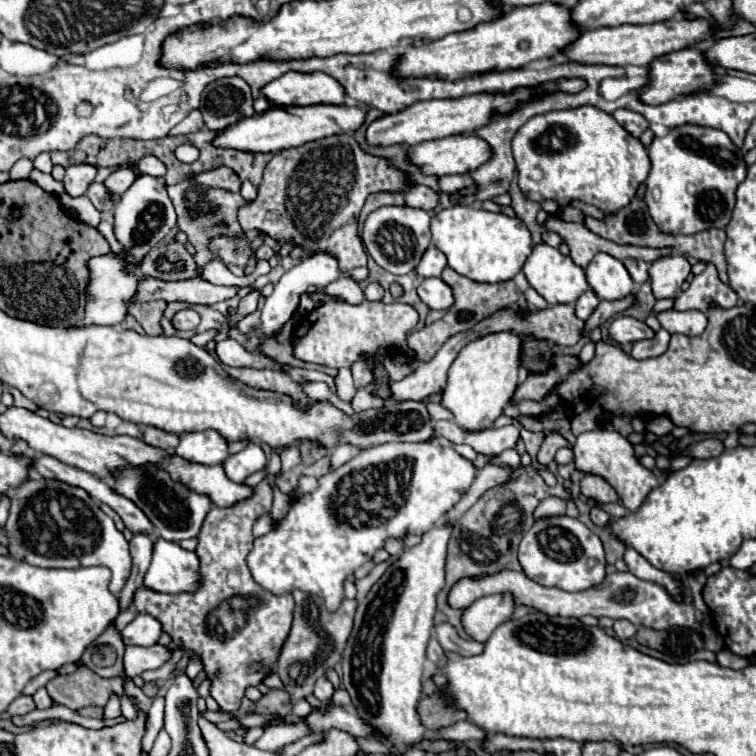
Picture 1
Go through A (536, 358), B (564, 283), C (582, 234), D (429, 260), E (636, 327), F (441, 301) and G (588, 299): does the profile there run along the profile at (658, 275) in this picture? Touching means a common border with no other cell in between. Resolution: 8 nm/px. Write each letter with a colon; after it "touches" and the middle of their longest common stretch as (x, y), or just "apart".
A: apart
B: apart
C: touches (660, 256)
D: apart
E: apart
F: apart
G: apart

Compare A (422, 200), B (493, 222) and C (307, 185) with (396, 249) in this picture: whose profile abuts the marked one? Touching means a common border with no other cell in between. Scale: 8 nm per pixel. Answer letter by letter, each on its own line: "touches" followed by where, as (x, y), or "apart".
A: touches (418, 207)
B: touches (430, 230)
C: touches (364, 247)

